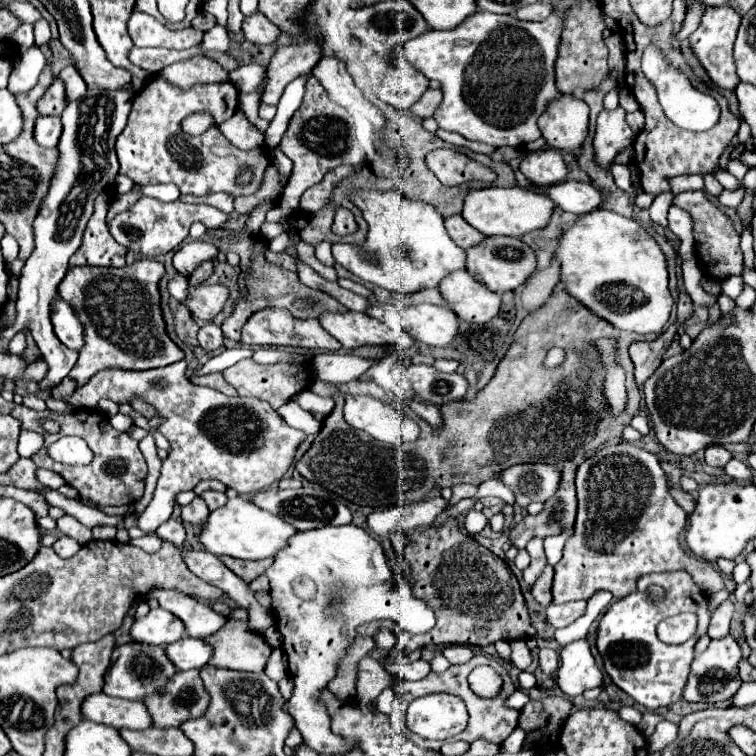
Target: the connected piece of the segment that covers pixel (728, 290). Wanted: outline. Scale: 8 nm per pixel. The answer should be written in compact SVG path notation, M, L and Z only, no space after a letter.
M733 276L733 278L723 280L721 282L721 290L723 290L725 296L729 296L731 300L735 300L741 294L741 290L743 290L743 278L741 276L737 276L737 278Z

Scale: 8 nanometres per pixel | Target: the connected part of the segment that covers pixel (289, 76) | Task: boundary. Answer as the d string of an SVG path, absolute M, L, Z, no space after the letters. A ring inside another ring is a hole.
M303 38L301 42L279 46L267 66L269 82L263 90L261 100L269 105L277 105L283 88L301 74L309 74L321 60L323 48L313 38Z

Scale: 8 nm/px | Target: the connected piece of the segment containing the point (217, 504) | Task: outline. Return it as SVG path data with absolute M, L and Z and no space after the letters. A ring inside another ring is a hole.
M213 490L203 492L201 498L203 498L205 504L209 506L209 510L217 510L217 508L221 508L221 506L227 502L227 496L225 496L225 494L221 494L221 492L213 492Z

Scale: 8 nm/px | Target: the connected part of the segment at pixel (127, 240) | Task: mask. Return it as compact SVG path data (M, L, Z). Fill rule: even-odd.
M141 198L127 212L117 214L109 224L109 230L111 236L127 250L133 250L143 256L161 256L173 250L175 246L179 246L189 236L189 228L193 222L203 222L211 230L211 228L221 228L227 220L229 216L213 206L185 204L181 200L165 204L155 198Z

